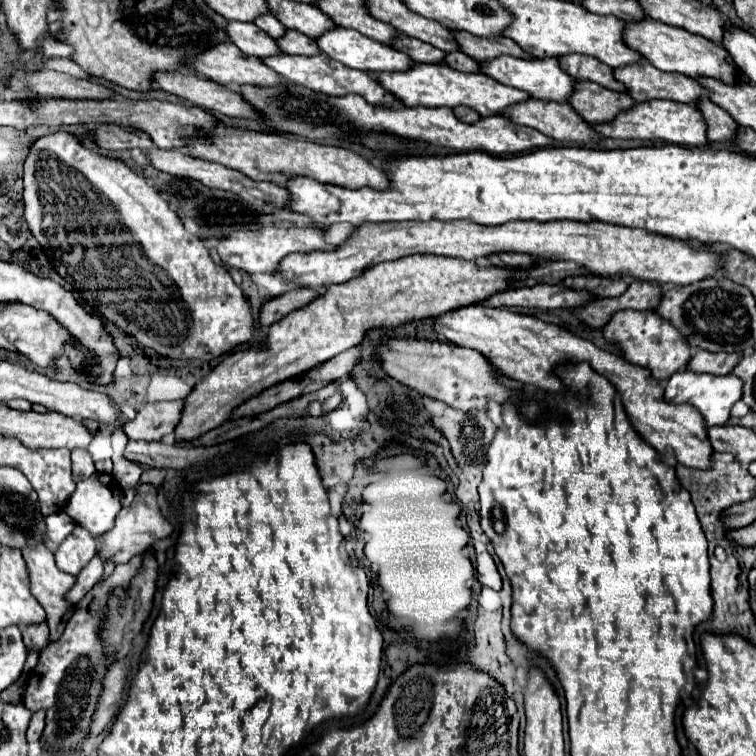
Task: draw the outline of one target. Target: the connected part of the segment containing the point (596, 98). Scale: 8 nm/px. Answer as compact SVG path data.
M576 82L570 106L590 124L610 124L622 110L636 106L636 100L630 94L618 94L596 82Z

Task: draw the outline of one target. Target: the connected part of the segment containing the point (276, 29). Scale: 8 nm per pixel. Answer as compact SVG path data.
M266 14L266 16L262 16L262 18L258 18L258 22L256 22L256 26L260 28L260 30L264 30L266 34L270 34L272 38L282 38L284 34L286 34L286 26L278 20L278 18L274 18L272 14Z

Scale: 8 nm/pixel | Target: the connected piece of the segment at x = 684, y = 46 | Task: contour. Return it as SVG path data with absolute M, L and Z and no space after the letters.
M646 18L642 22L626 24L624 42L630 44L634 50L638 50L642 56L646 56L658 70L678 72L678 74L686 74L686 76L694 76L694 78L702 78L702 76L716 78L716 80L722 80L724 84L738 82L738 78L736 78L738 72L730 64L730 54L726 50L722 50L720 44L714 44L702 36L690 34L682 28L668 26L668 24L656 22L652 18Z

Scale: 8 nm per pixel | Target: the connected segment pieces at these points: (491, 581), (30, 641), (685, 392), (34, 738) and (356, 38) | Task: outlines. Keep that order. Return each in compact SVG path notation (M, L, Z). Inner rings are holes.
M488 552L478 554L476 558L476 570L478 570L478 580L484 586L490 586L492 590L500 590L502 588L502 580L500 574L496 570L496 564L492 560L492 556Z
M42 624L42 626L26 626L26 630L22 630L22 636L24 636L24 642L26 642L28 650L42 652L50 644L50 632L48 632L46 624Z
M686 370L672 374L672 378L668 380L666 390L664 390L666 402L694 406L702 414L704 424L708 428L718 426L718 424L726 424L726 420L730 418L730 408L732 408L734 402L740 400L740 396L742 396L742 380L734 378L732 374L712 376L712 374L692 374L692 372L686 372Z
M36 712L30 720L30 726L28 726L28 742L38 742L42 730L44 730L44 714Z
M334 28L318 38L318 46L322 46L322 52L328 54L330 58L346 64L348 68L356 68L356 70L364 70L364 72L408 72L414 66L414 60L406 58L404 52L398 52L398 50L390 48L388 44L362 36L356 30Z

